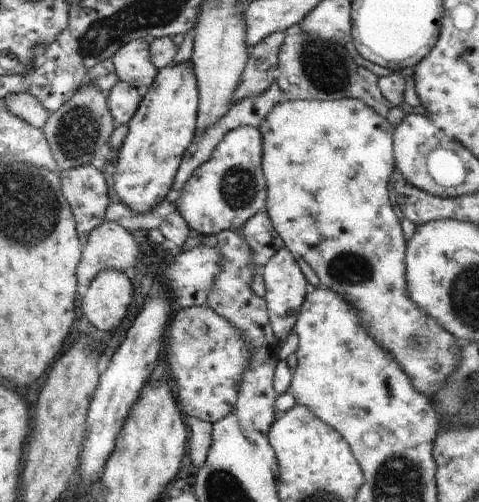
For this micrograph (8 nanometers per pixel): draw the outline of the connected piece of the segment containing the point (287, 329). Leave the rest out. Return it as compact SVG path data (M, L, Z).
M285 246L269 258L269 261L262 267L262 274L266 289L264 300L267 302L268 318L277 341L283 343L287 335L291 333L291 329L294 328L301 305L305 301L307 279L301 272L295 255Z

